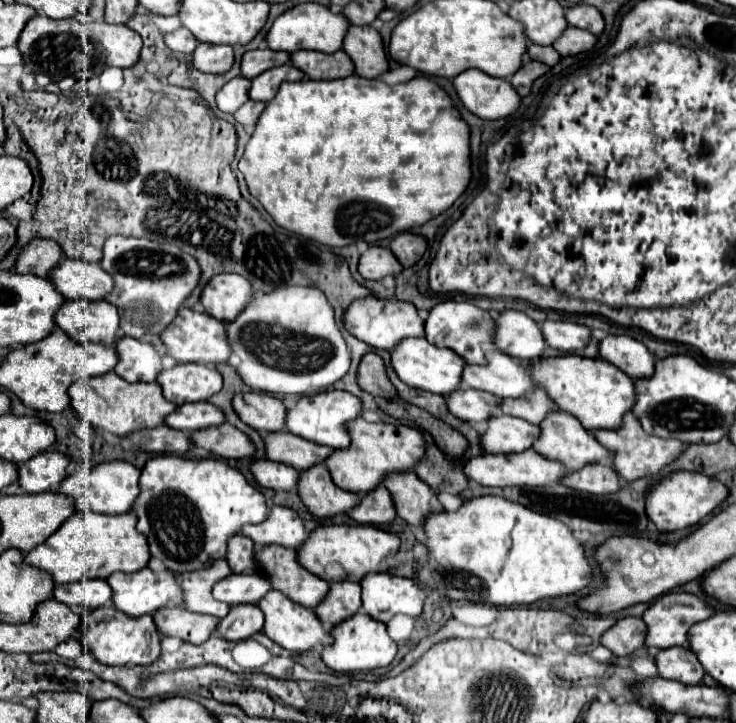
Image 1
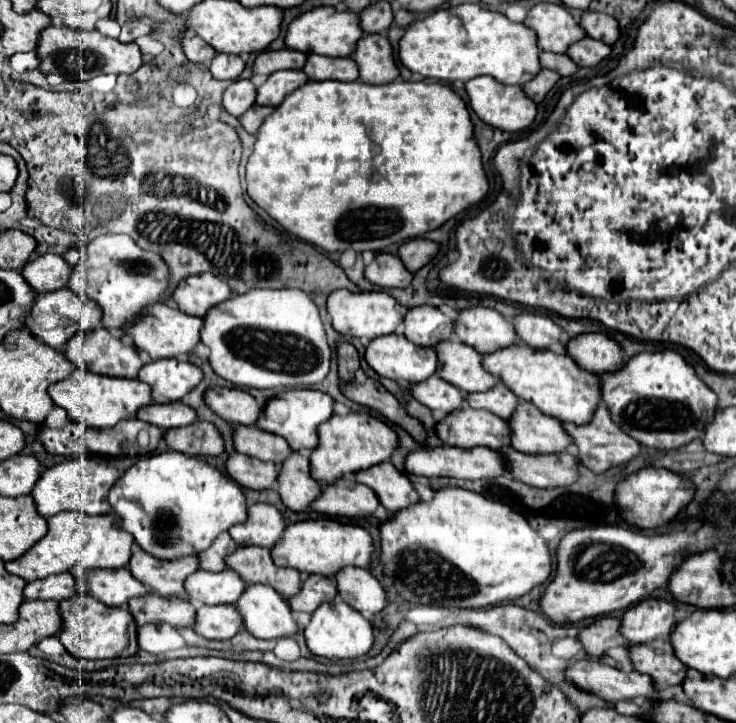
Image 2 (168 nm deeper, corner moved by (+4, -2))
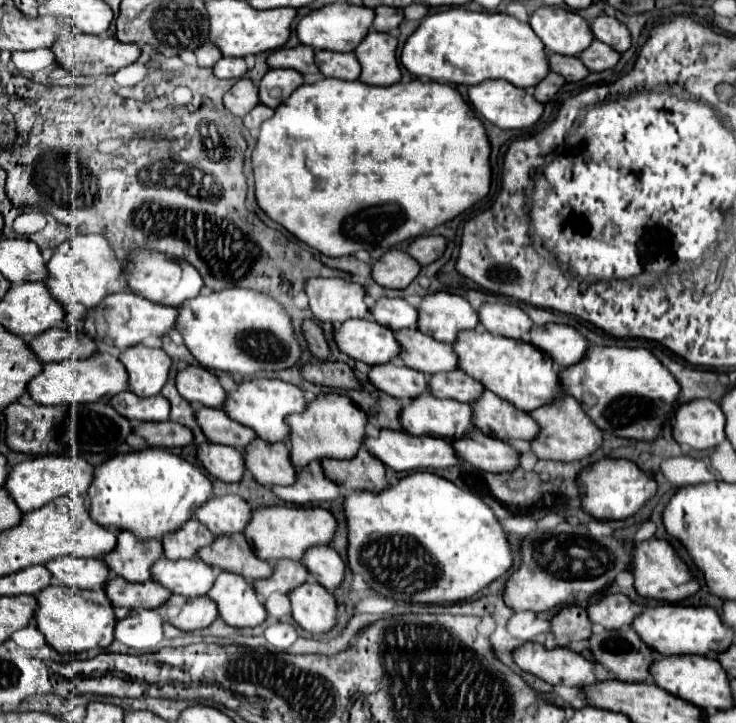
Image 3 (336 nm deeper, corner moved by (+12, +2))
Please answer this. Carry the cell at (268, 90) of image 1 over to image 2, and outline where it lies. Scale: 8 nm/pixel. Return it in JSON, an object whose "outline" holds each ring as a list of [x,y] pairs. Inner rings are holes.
{"outline":[[[298,69],[276,71],[264,81],[264,85],[258,87],[256,103],[258,105],[272,105],[272,107],[276,107],[276,105],[282,103],[282,99],[286,95],[290,95],[294,89],[298,89],[306,81],[308,81],[308,77],[304,75],[304,71],[298,71]]]}

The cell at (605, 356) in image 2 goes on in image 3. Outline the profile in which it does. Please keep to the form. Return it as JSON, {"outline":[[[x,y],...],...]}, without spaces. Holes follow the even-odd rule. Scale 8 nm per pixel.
{"outline":[[[546,323],[544,327],[532,327],[530,343],[542,349],[558,367],[578,363],[588,347],[588,341],[570,325]]]}

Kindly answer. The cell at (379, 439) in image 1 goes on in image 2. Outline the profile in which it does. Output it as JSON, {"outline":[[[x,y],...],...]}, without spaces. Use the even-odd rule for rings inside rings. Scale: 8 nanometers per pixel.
{"outline":[[[368,413],[332,415],[328,423],[320,425],[320,447],[316,447],[310,457],[312,477],[324,485],[330,485],[342,479],[344,475],[354,475],[382,461],[390,461],[396,449],[398,449],[398,435],[382,419],[376,419]]]}

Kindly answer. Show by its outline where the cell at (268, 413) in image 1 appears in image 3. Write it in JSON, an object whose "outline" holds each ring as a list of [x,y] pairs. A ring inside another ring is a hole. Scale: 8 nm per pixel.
{"outline":[[[200,365],[180,369],[176,373],[176,387],[178,393],[194,405],[220,409],[226,399],[226,391],[218,383],[218,377]]]}

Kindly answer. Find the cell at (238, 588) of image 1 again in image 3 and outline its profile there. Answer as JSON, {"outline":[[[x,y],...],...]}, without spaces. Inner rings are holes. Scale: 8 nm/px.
{"outline":[[[162,557],[152,565],[152,579],[176,595],[198,597],[210,591],[216,575],[214,569],[202,563],[198,557],[176,561]]]}

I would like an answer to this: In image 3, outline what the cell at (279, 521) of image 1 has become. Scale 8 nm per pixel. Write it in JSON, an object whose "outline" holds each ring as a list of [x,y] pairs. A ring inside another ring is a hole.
{"outline":[[[240,495],[212,497],[192,509],[192,517],[204,523],[214,535],[242,533],[248,525],[252,509]]]}

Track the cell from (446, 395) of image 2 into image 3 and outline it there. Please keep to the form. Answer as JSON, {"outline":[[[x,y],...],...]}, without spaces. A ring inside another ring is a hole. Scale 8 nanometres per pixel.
{"outline":[[[394,361],[370,367],[368,379],[376,389],[400,401],[410,401],[416,395],[422,395],[428,391],[428,377],[424,373],[414,371]]]}

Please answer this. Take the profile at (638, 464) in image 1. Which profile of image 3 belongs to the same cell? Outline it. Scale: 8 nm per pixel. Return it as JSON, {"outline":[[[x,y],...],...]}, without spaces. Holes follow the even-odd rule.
{"outline":[[[564,395],[558,403],[548,403],[528,415],[540,425],[538,435],[530,441],[530,447],[538,459],[576,461],[592,455],[602,445],[602,431],[592,423],[592,419],[588,419],[588,415],[580,409],[580,403],[576,403],[570,395]]]}

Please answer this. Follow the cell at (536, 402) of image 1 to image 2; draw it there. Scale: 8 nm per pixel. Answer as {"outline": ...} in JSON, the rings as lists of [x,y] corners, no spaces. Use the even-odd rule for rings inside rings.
{"outline":[[[500,383],[500,387],[496,387],[496,391],[486,391],[480,395],[468,395],[468,405],[474,409],[488,409],[490,413],[502,417],[502,419],[510,419],[518,407],[520,399],[504,385]]]}

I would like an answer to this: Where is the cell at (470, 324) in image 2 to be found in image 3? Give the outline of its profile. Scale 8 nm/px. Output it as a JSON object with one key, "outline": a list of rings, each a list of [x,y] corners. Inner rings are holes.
{"outline":[[[430,293],[418,305],[418,331],[442,343],[454,343],[458,331],[476,329],[478,315],[470,303],[452,293]]]}

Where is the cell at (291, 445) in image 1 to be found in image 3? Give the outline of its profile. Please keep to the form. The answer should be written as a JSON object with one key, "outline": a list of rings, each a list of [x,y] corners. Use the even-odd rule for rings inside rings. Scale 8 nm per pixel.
{"outline":[[[200,407],[196,409],[196,421],[202,427],[202,433],[206,435],[208,441],[220,443],[220,445],[230,445],[242,451],[256,435],[252,429],[232,421],[222,409],[212,409],[212,407]]]}

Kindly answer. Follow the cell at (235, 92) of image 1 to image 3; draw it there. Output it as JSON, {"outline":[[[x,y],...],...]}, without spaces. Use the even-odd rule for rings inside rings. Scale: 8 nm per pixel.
{"outline":[[[246,77],[238,79],[236,85],[224,95],[226,109],[232,115],[236,115],[236,117],[244,117],[258,103],[260,103],[260,99],[258,99],[258,87],[250,79],[246,79]]]}

